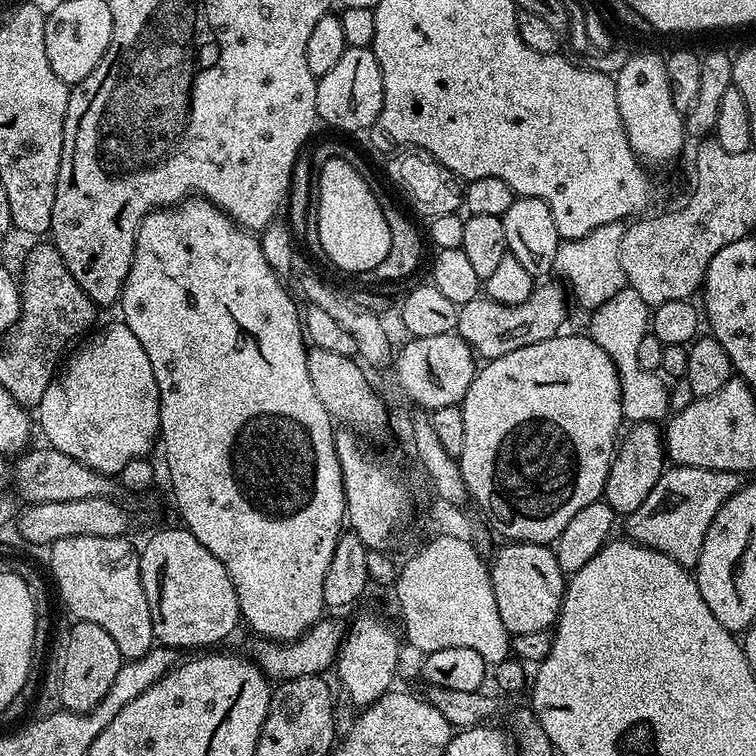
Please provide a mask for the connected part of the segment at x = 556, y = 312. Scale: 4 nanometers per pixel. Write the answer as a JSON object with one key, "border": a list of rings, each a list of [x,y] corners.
{"border":[[[559,283],[556,284],[533,287],[530,298],[526,298],[526,302],[518,302],[518,306],[506,306],[502,302],[494,302],[489,296],[478,295],[470,302],[459,305],[454,331],[484,362],[502,358],[502,354],[510,354],[510,350],[549,340],[563,329],[560,327],[568,316],[570,305],[565,289]]]}

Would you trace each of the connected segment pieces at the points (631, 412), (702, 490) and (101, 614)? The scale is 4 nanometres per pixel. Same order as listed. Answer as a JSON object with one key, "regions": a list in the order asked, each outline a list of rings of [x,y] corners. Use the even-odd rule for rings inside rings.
{"regions":[[[[626,286],[608,302],[593,309],[589,316],[591,318],[588,335],[610,354],[619,372],[625,419],[631,423],[658,422],[662,417],[665,419],[670,412],[670,392],[667,383],[664,384],[657,373],[642,370],[638,365],[639,343],[650,328],[650,306],[636,290]]],[[[672,466],[658,478],[638,510],[626,516],[627,539],[674,558],[683,568],[695,569],[702,554],[702,542],[710,530],[710,522],[721,506],[742,486],[739,472],[715,472],[709,468]]],[[[67,536],[52,541],[50,551],[52,553],[48,556],[48,564],[52,567],[52,580],[56,583],[56,592],[60,595],[61,602],[68,607],[72,618],[102,626],[102,630],[106,630],[106,634],[114,638],[114,646],[118,646],[124,660],[142,658],[142,654],[154,647],[157,639],[150,614],[150,602],[146,602],[146,590],[142,590],[137,545],[132,545],[124,536]]]]}

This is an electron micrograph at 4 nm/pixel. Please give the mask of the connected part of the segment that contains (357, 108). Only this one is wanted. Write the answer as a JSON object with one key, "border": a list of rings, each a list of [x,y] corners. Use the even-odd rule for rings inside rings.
{"border":[[[345,47],[342,58],[331,70],[326,70],[324,76],[316,82],[316,114],[321,121],[324,120],[332,128],[341,128],[344,132],[360,132],[363,128],[371,129],[376,123],[378,114],[382,110],[382,70],[378,58],[372,53],[371,48]]]}

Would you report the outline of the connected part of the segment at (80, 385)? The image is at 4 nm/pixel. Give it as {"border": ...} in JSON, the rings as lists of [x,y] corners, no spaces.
{"border":[[[116,322],[101,332],[95,332],[79,345],[81,348],[76,353],[73,351],[67,357],[68,365],[66,360],[53,376],[50,386],[46,386],[46,394],[42,394],[38,405],[38,428],[44,431],[48,439],[45,441],[51,447],[57,448],[62,454],[70,454],[70,458],[82,462],[87,468],[93,468],[101,476],[111,478],[119,474],[126,462],[148,456],[151,448],[157,447],[160,435],[160,391],[158,382],[154,382],[150,358],[146,358],[146,350],[142,350],[142,342],[134,338],[125,324]]]}

